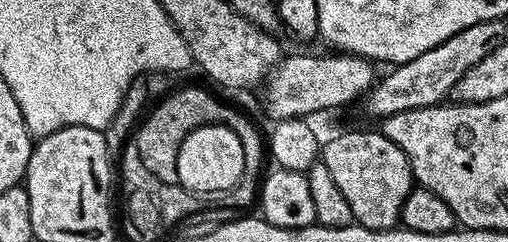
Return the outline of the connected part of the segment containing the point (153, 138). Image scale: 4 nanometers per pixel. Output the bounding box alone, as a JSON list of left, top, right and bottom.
[135,87,241,182]

